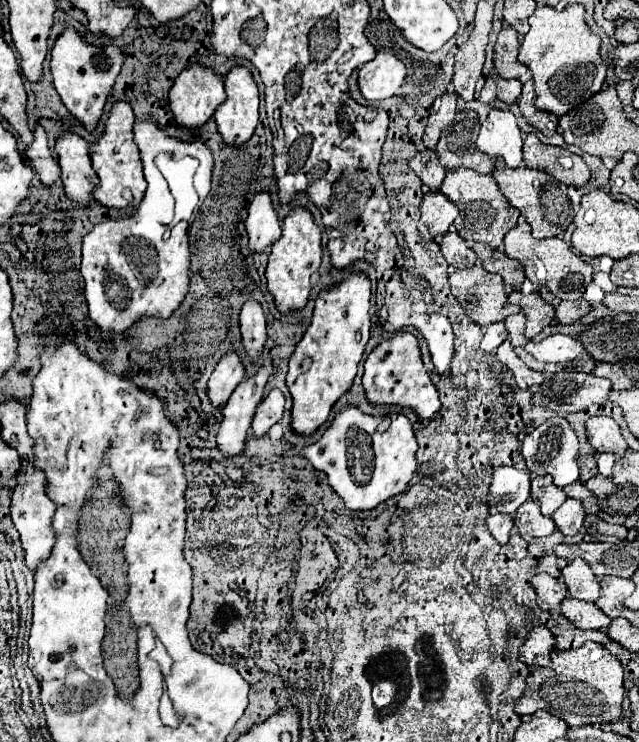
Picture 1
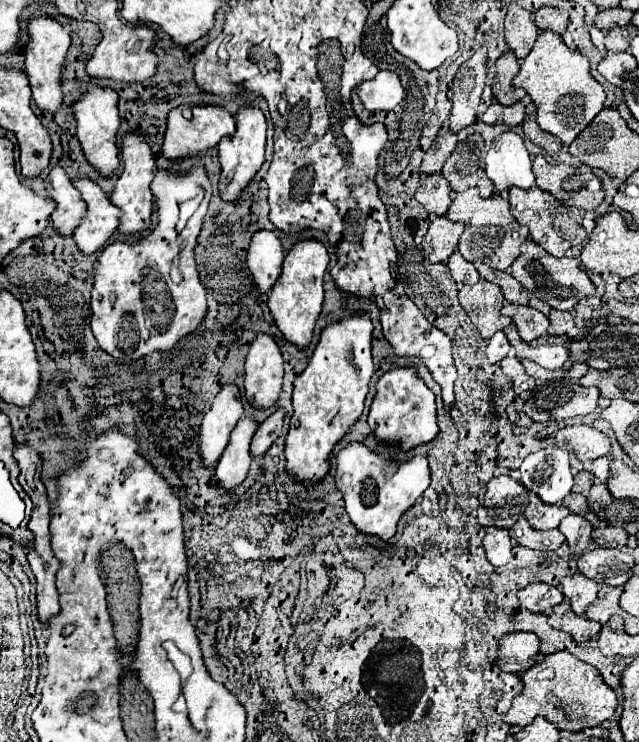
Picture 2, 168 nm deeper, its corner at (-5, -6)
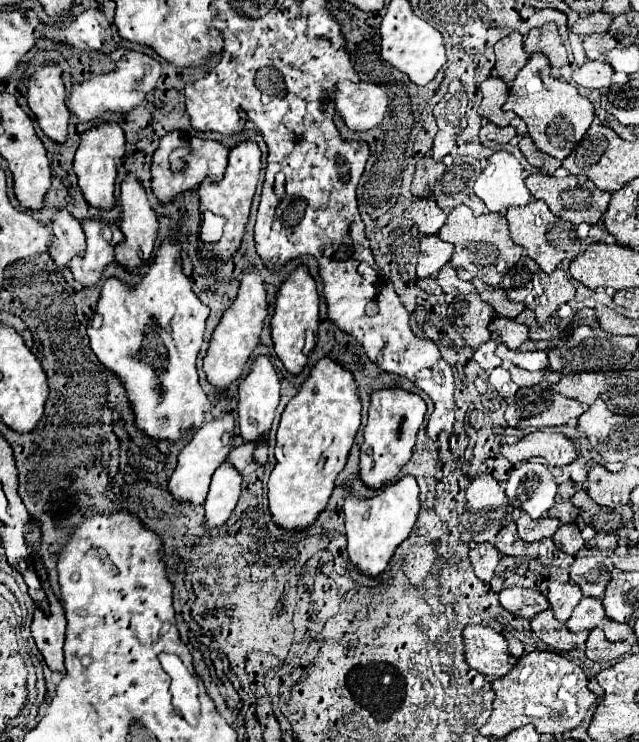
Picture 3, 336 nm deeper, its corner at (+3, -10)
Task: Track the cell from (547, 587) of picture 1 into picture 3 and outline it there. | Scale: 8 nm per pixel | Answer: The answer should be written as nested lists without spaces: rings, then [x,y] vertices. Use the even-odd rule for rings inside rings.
[[[510,587],[500,593],[500,605],[524,619],[532,619],[540,611],[548,609],[550,603],[548,599],[534,589],[524,589],[524,587]]]

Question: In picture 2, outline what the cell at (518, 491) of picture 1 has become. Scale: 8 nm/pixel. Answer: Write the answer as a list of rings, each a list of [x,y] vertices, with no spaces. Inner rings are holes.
[[[508,475],[494,477],[486,483],[484,501],[478,507],[478,525],[510,529],[528,505],[524,485]]]

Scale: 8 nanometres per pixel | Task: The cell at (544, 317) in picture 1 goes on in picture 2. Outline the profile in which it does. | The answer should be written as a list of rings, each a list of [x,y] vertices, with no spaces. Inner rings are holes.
[[[506,303],[502,307],[502,315],[506,317],[512,317],[520,337],[524,341],[534,341],[538,337],[542,337],[546,331],[548,331],[548,317],[544,317],[540,311],[528,307],[528,305],[510,305]]]

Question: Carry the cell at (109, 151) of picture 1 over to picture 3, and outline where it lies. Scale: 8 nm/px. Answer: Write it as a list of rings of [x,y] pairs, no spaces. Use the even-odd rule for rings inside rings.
[[[126,173],[126,179],[120,185],[120,231],[124,233],[124,241],[116,245],[116,261],[128,269],[140,267],[140,263],[148,261],[152,251],[154,251],[154,239],[156,239],[156,229],[158,229],[158,217],[150,209],[148,195],[142,187],[142,181],[136,179],[132,173]]]

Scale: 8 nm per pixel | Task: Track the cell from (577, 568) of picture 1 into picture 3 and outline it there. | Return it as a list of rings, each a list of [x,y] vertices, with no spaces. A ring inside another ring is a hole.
[[[568,581],[568,583],[550,583],[548,587],[548,601],[550,601],[550,607],[554,609],[554,615],[556,619],[560,619],[562,623],[566,623],[574,611],[574,607],[580,603],[580,599],[584,597],[580,587],[576,587],[576,583]]]

